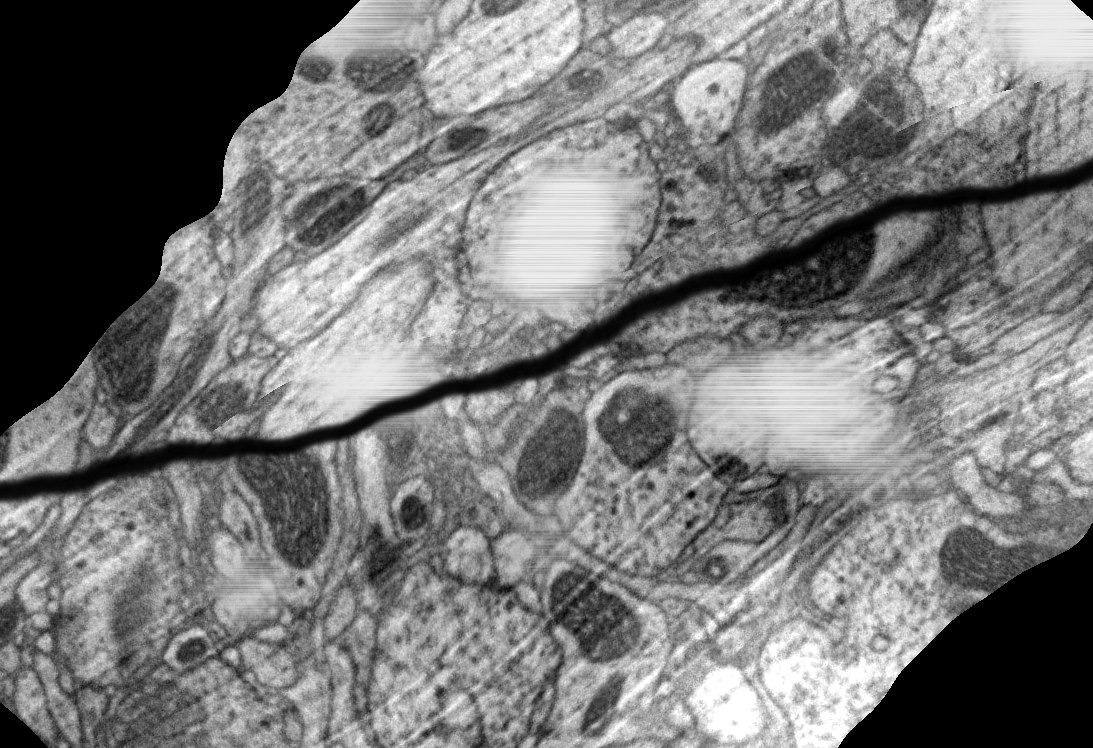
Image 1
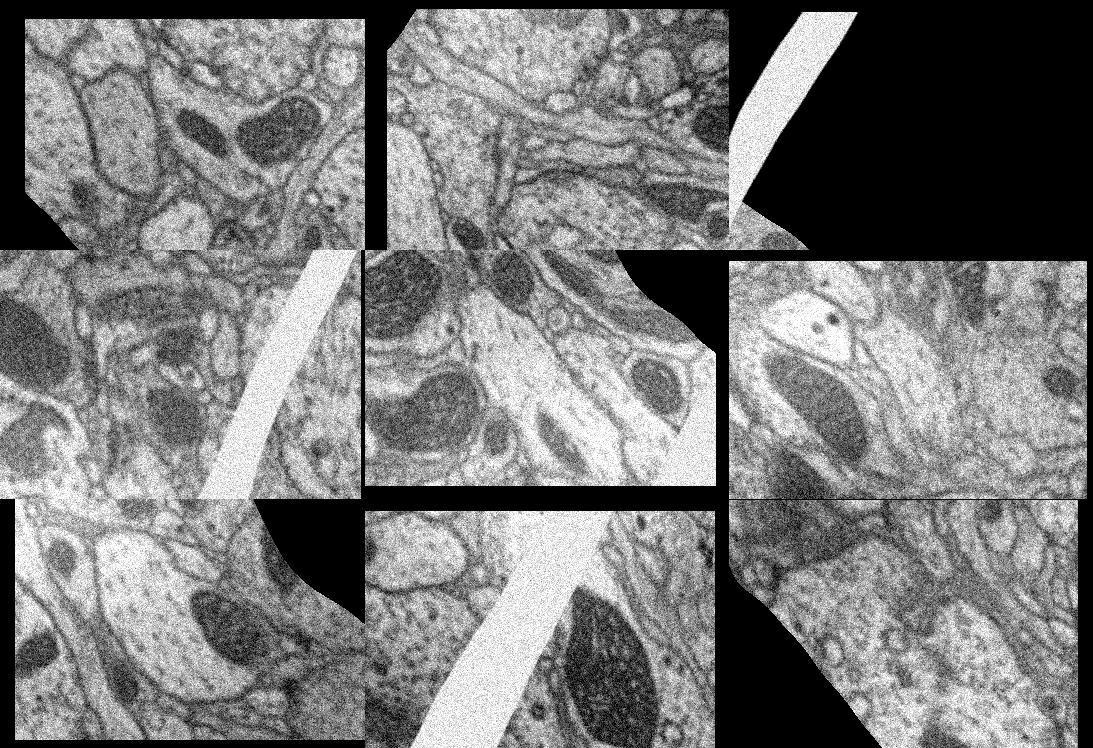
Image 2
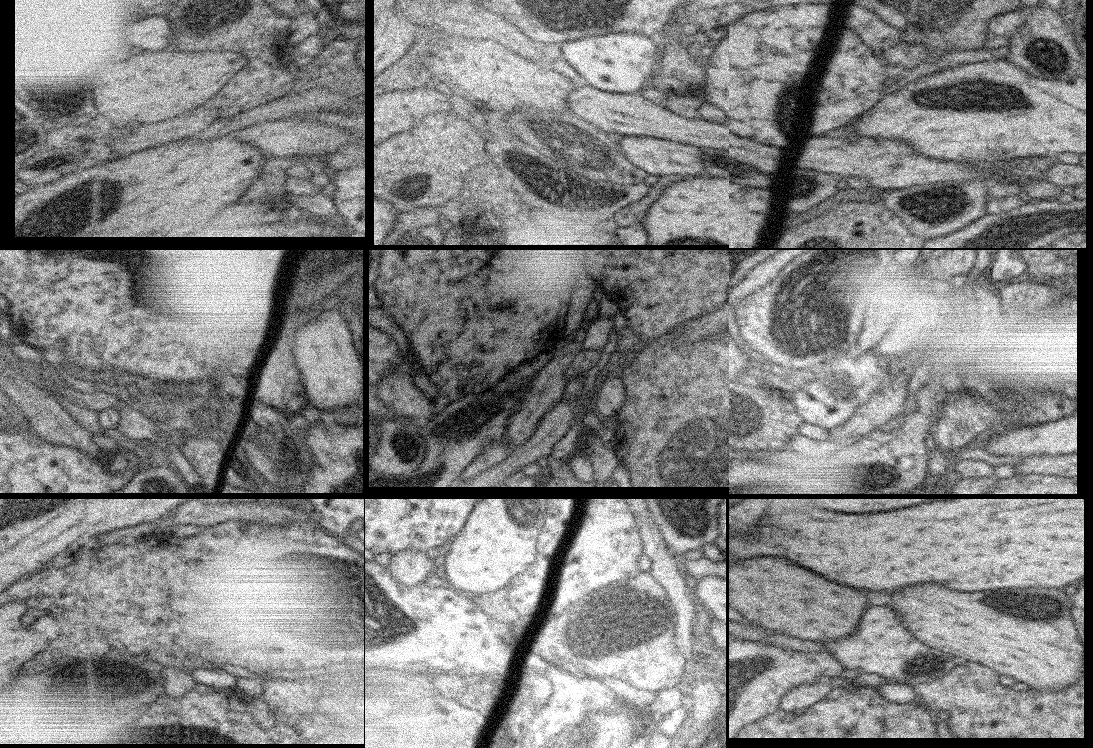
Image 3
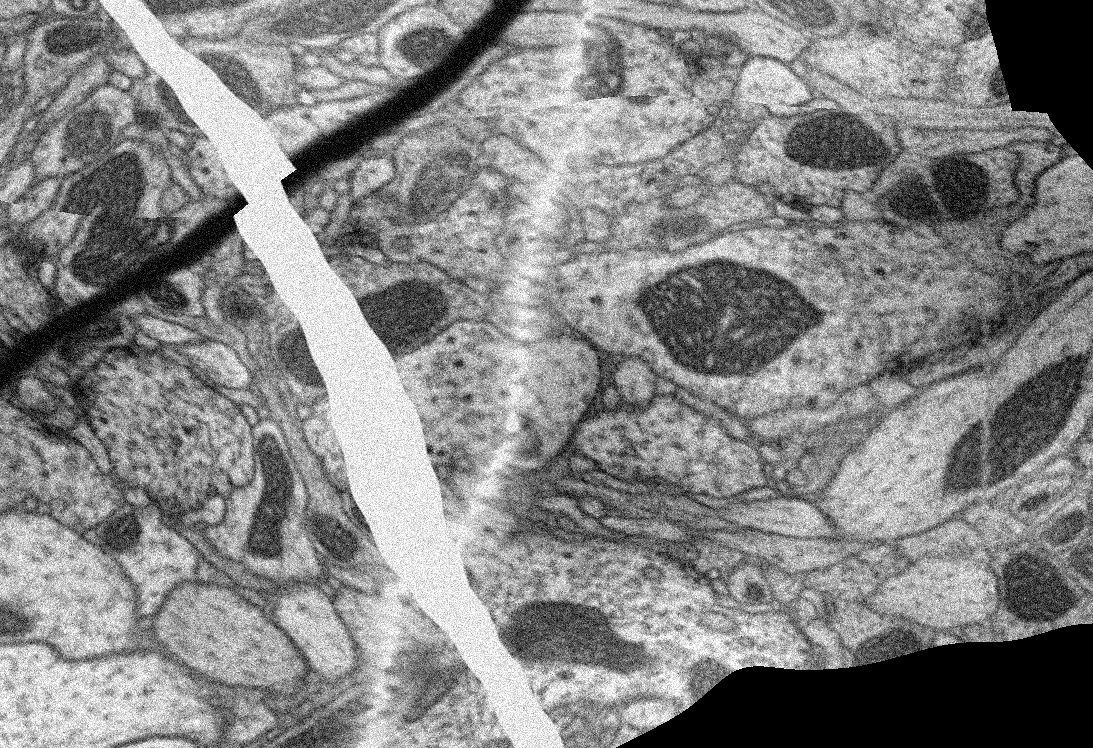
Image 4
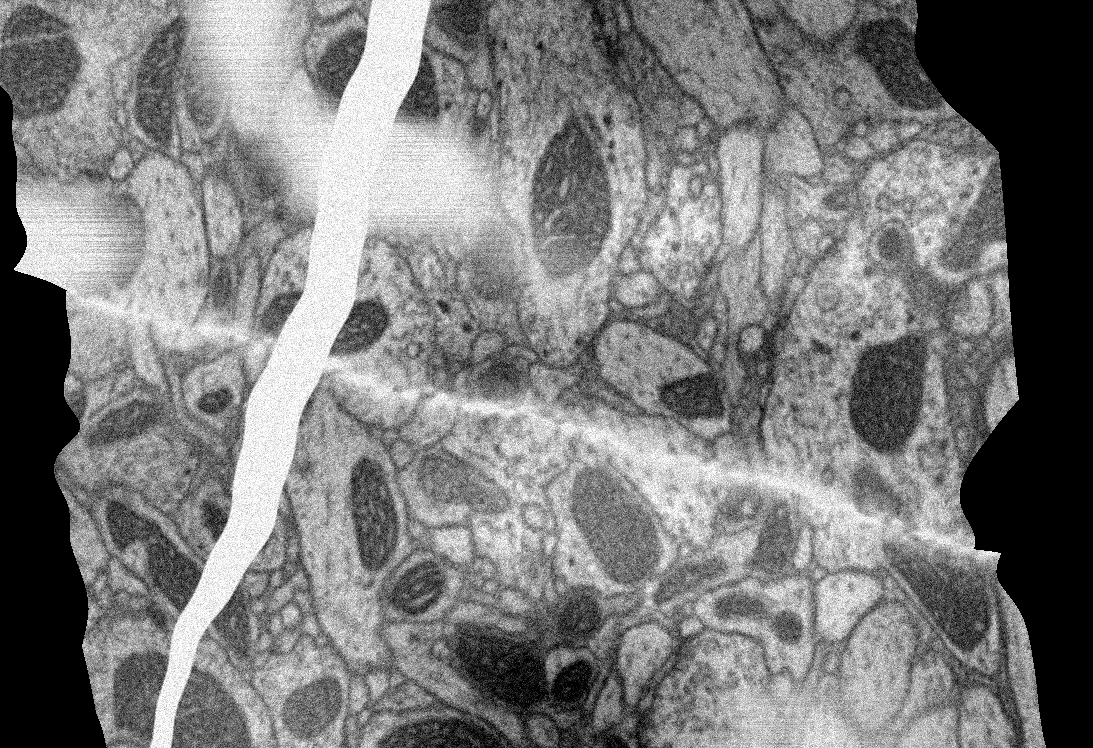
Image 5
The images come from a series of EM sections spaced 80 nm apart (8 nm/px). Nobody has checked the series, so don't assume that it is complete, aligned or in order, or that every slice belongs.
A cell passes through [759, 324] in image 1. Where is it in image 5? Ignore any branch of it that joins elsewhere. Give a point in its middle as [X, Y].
[636, 291]

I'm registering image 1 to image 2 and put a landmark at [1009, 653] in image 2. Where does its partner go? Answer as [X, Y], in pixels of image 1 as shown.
[837, 540]

